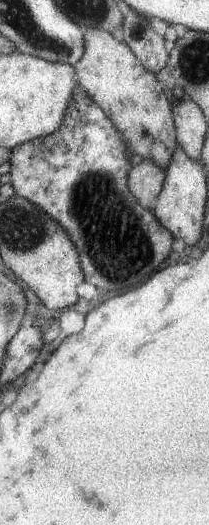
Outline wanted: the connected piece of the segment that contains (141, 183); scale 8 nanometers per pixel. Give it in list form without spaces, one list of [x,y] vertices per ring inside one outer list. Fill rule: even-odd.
[[[145,158],[131,167],[128,173],[128,186],[132,194],[146,208],[151,209],[155,197],[159,197],[163,189],[167,171],[159,167],[152,159]]]

